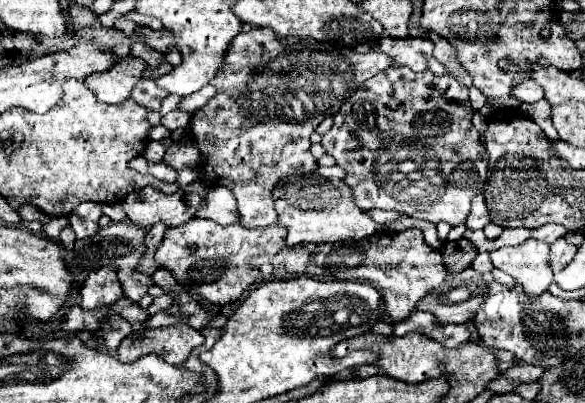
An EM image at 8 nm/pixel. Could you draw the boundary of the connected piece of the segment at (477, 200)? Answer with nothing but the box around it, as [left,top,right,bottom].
[465,193,491,229]

